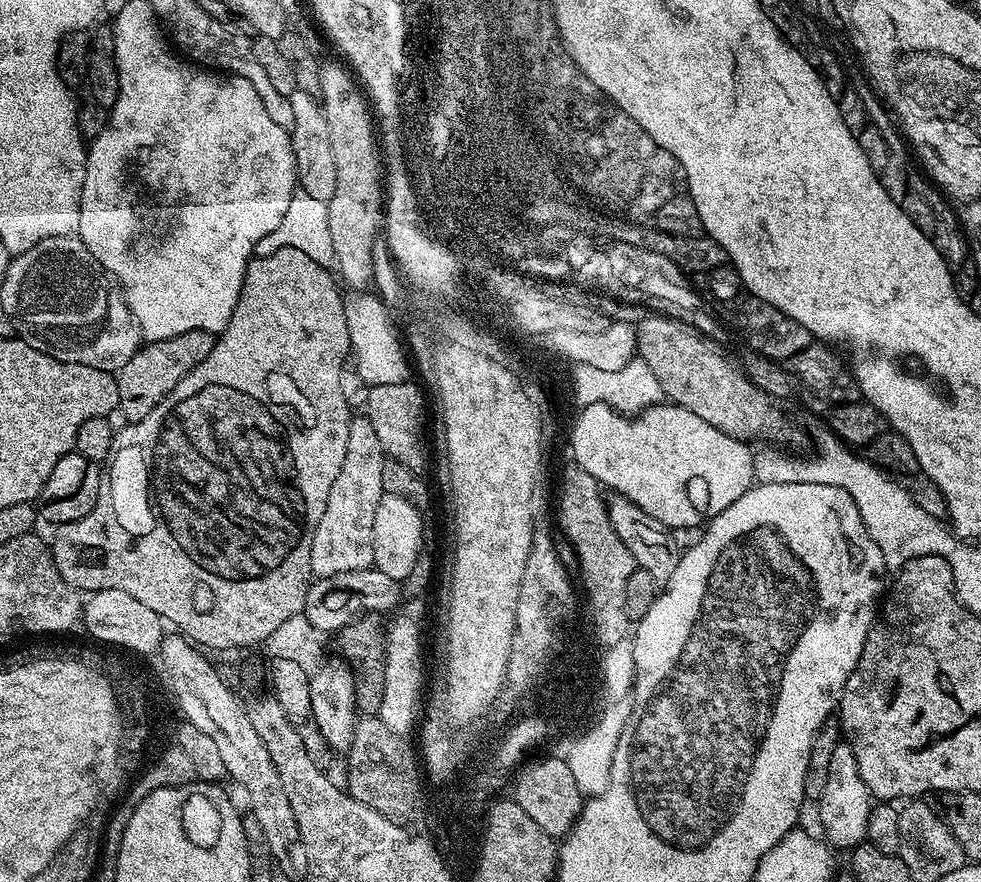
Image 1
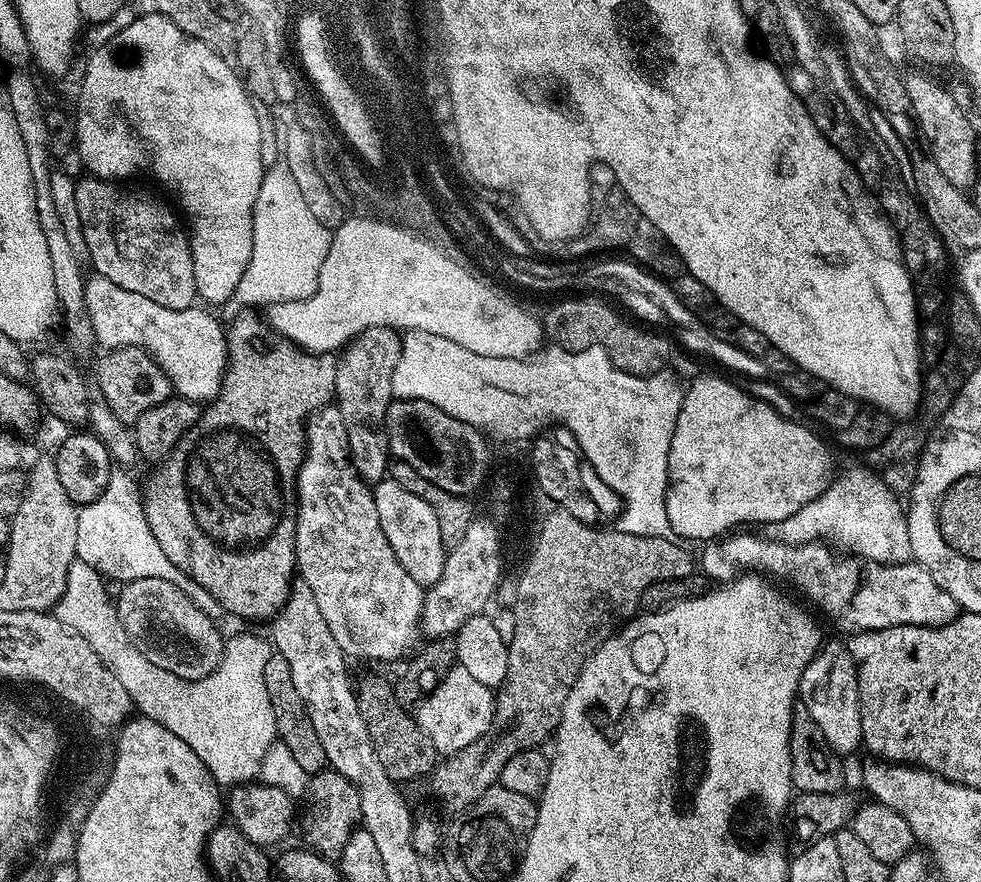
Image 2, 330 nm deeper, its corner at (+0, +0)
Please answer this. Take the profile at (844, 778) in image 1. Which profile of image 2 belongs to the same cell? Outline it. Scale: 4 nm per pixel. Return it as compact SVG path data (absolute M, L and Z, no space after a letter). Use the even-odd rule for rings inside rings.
M825 643L816 657L802 670L800 679L799 703L805 704L814 714L814 722L822 726L822 734L826 734L826 742L837 754L852 752L862 744L862 718L860 717L860 695L858 694L858 678L856 663L847 647L841 644Z

